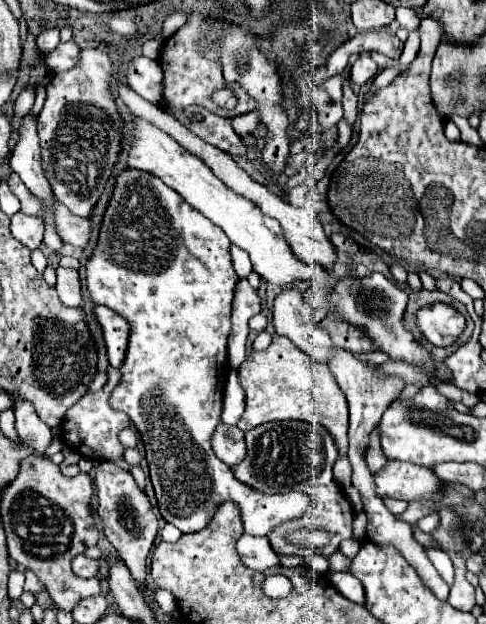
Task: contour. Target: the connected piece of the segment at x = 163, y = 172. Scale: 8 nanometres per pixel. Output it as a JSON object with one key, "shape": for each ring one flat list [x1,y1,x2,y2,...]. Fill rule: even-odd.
{"shape":[[135,119,133,131,135,131,135,141,133,141,131,153,129,153,129,167,157,175,159,179,165,181,165,185,175,189,191,207,195,207,207,219,211,219,215,225,219,225,225,231,225,235,231,239,231,243,235,243,237,247,241,247,249,253,253,271,259,277,263,277,267,283,273,283,279,287,291,287,299,281,325,283,329,279,329,273,323,265,301,263,293,255,289,243,285,243,281,225,275,219,263,215,261,209,257,205,253,205,253,201,249,201,247,197,229,189,197,155,183,149,173,137,169,137,167,133,159,131,157,127,153,127,151,123,147,123,143,119]]}

